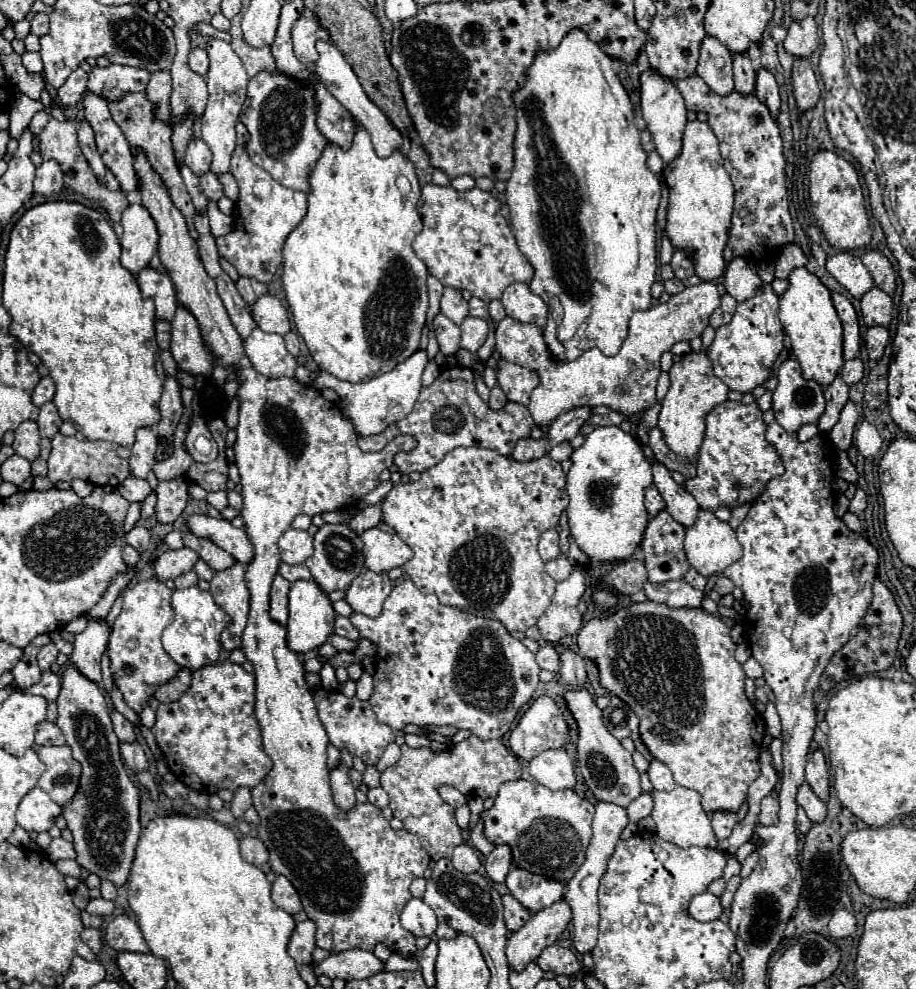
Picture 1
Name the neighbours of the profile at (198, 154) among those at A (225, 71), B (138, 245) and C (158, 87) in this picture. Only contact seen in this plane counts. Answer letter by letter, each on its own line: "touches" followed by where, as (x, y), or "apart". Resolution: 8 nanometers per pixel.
A: touches (209, 150)
B: apart
C: apart

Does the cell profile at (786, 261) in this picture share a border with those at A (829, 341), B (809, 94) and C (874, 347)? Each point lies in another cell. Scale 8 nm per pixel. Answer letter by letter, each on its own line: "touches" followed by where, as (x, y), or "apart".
A: touches (796, 268)
B: apart
C: apart

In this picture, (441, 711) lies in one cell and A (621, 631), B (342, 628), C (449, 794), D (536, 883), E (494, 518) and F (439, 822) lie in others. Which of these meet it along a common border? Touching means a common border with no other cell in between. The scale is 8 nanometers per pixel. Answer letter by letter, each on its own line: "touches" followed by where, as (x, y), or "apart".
A: apart
B: touches (355, 627)
C: apart
D: apart
E: touches (456, 606)
F: touches (486, 740)

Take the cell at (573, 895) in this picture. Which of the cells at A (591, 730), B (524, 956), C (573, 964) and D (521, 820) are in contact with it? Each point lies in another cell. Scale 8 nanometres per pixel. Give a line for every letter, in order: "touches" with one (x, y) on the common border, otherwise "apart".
A: touches (611, 802)
B: touches (571, 911)
C: touches (575, 950)
D: touches (587, 845)

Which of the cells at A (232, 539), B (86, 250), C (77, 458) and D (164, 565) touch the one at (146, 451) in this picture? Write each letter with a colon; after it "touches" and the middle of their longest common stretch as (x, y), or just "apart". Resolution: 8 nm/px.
A: apart
B: touches (136, 430)
C: touches (129, 467)
D: apart

